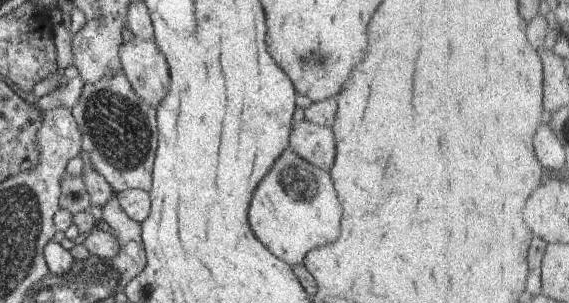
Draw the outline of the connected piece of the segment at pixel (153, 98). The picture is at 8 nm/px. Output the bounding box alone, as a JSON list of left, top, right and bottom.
[119,37,169,108]

